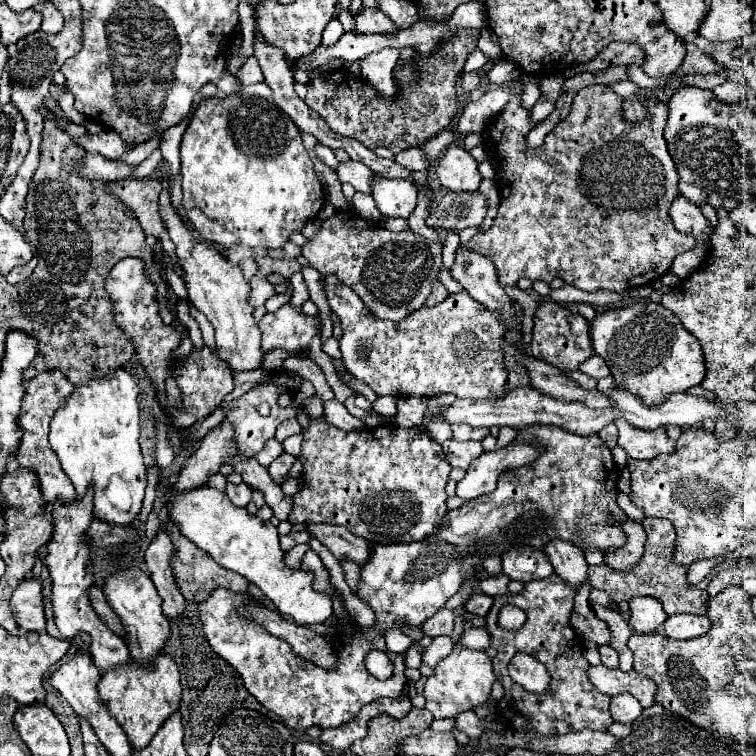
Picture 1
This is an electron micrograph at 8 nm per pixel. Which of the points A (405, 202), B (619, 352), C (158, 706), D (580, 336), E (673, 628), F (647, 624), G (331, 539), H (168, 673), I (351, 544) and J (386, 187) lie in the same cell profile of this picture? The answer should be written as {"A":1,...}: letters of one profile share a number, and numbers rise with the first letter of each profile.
{"A":1,"B":2,"C":3,"D":4,"E":5,"F":6,"G":7,"H":3,"I":7,"J":1}

